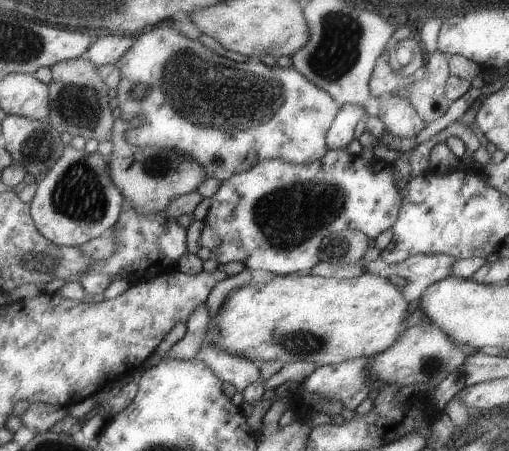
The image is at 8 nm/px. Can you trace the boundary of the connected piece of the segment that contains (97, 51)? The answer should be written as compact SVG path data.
M103 35L103 37L97 37L81 57L99 67L110 63L113 65L133 47L136 38L133 35Z

